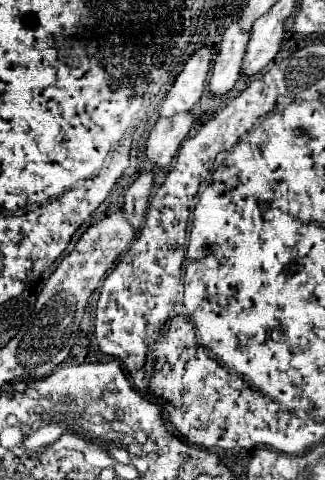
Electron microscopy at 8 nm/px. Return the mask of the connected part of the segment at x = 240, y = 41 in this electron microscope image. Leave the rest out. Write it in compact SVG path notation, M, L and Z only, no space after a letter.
M236 16L222 36L220 52L214 60L212 78L208 80L208 90L214 96L224 96L228 90L232 90L234 82L238 80L248 38L250 32L244 34L244 30L240 30L240 16Z

